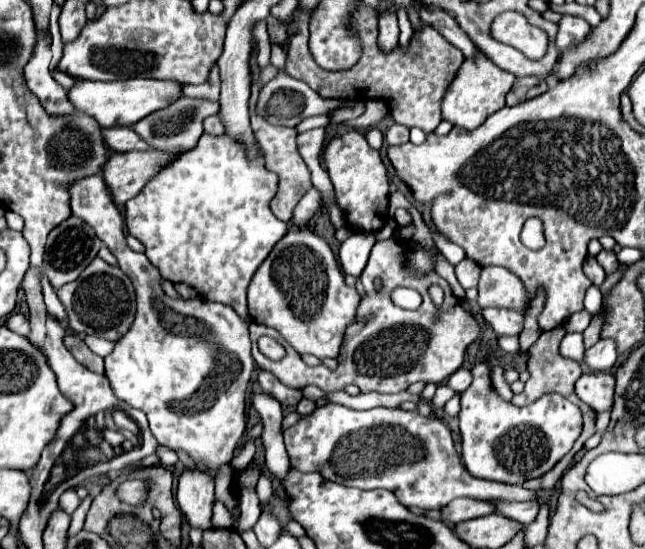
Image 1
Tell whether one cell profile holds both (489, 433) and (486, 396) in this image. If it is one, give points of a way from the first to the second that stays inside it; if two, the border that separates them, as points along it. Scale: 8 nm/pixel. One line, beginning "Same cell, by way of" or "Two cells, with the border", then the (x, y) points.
Same cell, by way of (481, 411)

